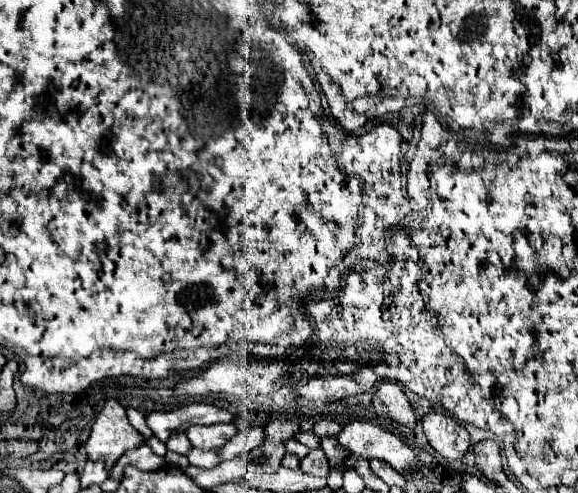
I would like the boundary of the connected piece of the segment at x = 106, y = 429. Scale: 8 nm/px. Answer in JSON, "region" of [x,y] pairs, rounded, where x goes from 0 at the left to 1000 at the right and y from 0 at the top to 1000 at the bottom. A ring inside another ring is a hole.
{"region":[[[183,811],[149,897],[152,929],[163,937],[180,933],[183,953],[190,953],[218,913],[239,909],[242,901],[249,901],[249,888],[225,864],[215,824],[201,811]]]}

